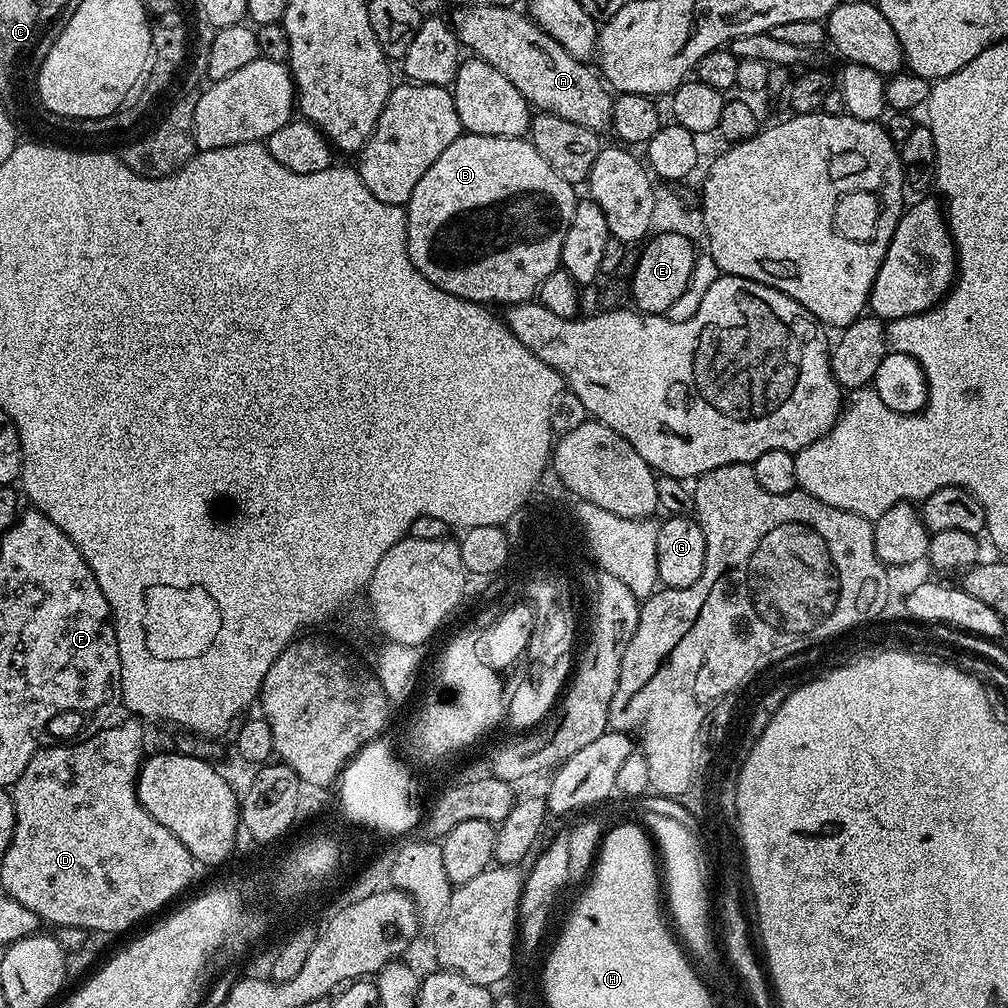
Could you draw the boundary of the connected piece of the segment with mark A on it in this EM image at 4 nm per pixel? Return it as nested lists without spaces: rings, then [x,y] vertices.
[[[502,6],[460,8],[454,20],[456,37],[467,51],[468,48],[472,51],[469,53],[475,59],[484,60],[506,74],[533,109],[566,118],[566,122],[586,126],[597,134],[603,133],[603,128],[607,129],[612,122],[614,99],[605,81],[593,69],[592,73],[585,61],[574,58],[570,50],[558,46],[558,42],[539,28],[531,16],[516,11],[515,7]]]

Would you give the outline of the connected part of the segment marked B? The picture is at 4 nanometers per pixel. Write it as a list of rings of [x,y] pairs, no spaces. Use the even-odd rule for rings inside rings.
[[[461,134],[438,154],[438,162],[418,178],[418,186],[414,186],[408,199],[410,262],[438,290],[446,290],[446,294],[485,306],[527,304],[539,293],[542,282],[561,267],[562,242],[570,218],[576,213],[576,192],[538,154],[531,139]]]

